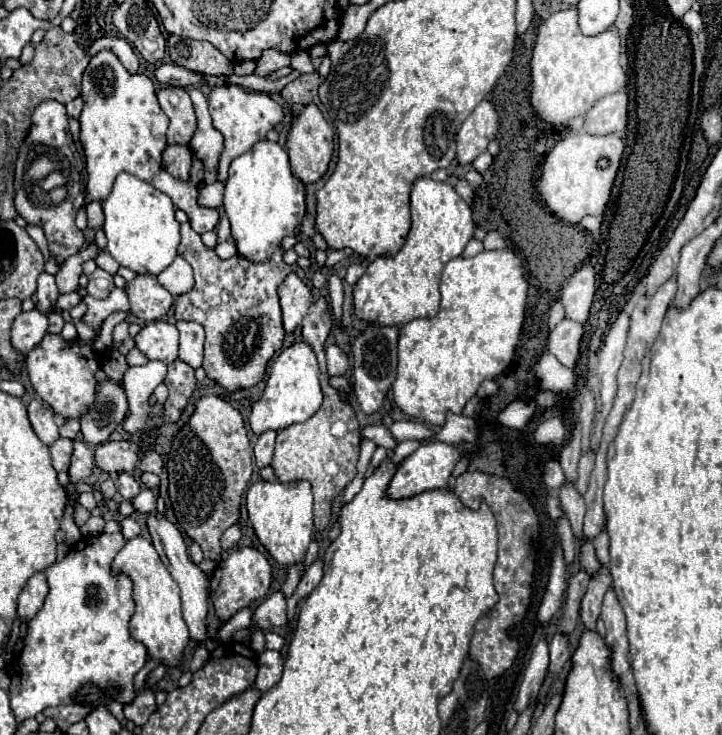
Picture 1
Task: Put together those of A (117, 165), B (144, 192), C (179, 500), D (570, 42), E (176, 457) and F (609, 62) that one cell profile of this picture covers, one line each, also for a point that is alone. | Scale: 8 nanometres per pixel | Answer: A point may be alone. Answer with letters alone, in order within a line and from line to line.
A
B
C E
D F

